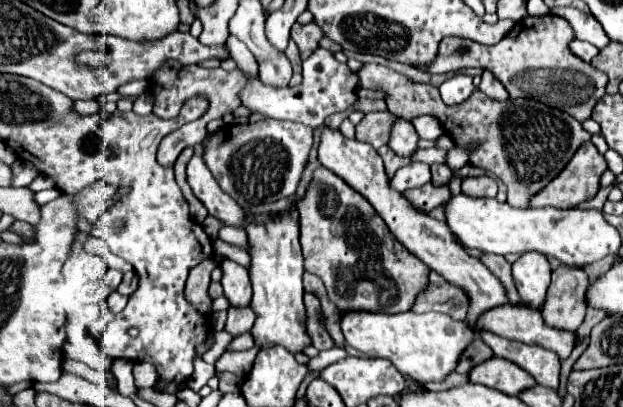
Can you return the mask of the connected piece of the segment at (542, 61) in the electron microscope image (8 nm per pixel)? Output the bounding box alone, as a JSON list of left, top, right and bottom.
[428,16,606,122]

